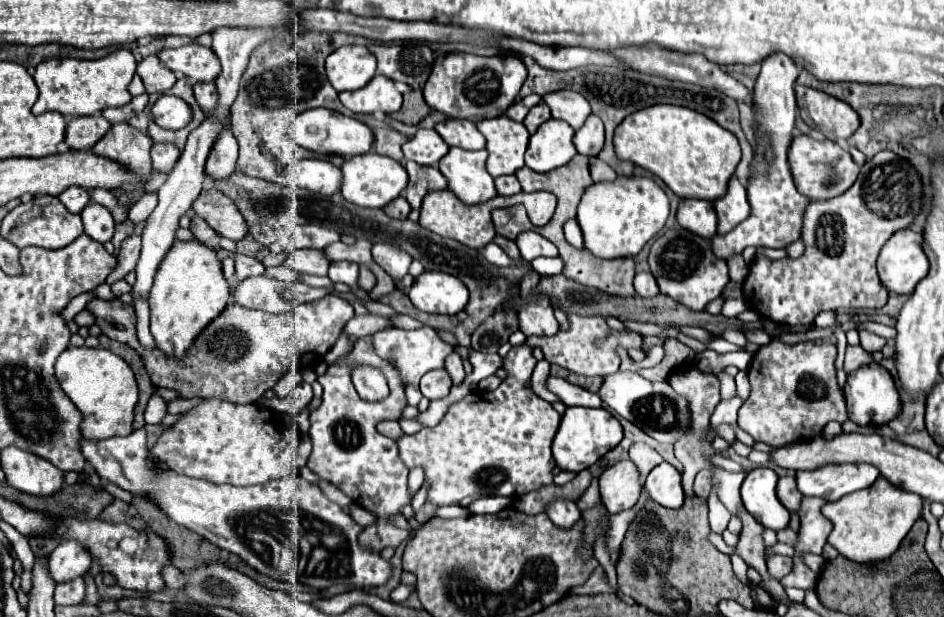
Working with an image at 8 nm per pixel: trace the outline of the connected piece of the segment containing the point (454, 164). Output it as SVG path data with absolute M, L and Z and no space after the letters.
M449 148L439 162L439 170L447 178L449 190L465 204L483 204L497 196L493 176L485 170L485 160L487 150L467 152L463 148Z

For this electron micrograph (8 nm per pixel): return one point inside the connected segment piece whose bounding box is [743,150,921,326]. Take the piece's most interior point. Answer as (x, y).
(843, 235)

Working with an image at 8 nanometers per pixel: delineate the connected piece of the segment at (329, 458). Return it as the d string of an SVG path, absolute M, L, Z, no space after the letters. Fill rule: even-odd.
M363 336L355 342L349 358L343 358L335 366L329 366L327 372L317 378L317 382L323 386L323 402L309 416L309 436L313 442L313 452L309 456L307 466L317 472L321 480L327 480L329 484L337 486L355 504L375 514L375 524L365 526L363 534L359 534L363 546L371 546L371 550L375 552L381 552L387 546L397 548L403 540L407 540L409 532L397 528L391 518L395 514L401 514L403 506L411 504L411 494L407 488L409 470L399 458L397 444L391 438L381 436L375 426L383 420L399 420L403 408L407 406L399 370L395 370L391 362L383 362L375 354L375 348L371 346L371 336ZM355 364L369 364L373 368L379 368L387 378L389 396L379 402L367 402L359 398L357 390L351 384L351 368Z

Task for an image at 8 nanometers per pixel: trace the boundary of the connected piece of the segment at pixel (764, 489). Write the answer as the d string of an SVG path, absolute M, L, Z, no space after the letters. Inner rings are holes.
M759 466L747 472L741 484L741 498L747 512L765 528L771 528L775 532L787 528L789 524L789 512L775 494L777 480L779 476L771 468Z

